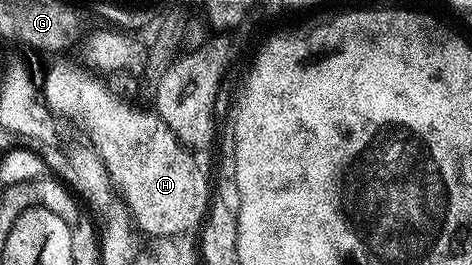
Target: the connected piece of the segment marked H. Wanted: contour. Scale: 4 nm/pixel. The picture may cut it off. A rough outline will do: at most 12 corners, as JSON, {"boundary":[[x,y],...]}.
{"boundary":[[47,71],[149,238],[189,234],[211,182],[157,112],[105,80]]}

